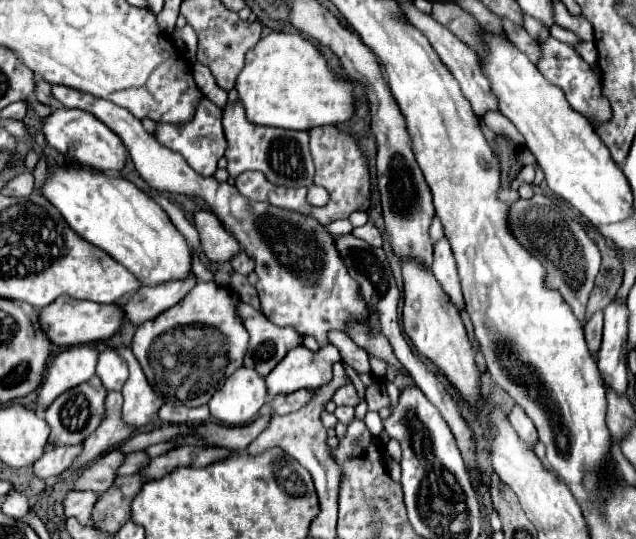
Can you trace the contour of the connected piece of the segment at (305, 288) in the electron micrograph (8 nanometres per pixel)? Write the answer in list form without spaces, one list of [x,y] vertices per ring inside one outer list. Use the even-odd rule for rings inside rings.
[[[53,86],[53,96],[63,102],[65,108],[79,108],[91,112],[105,126],[109,126],[127,146],[129,156],[141,174],[141,178],[155,190],[199,196],[209,208],[221,218],[225,230],[231,232],[239,244],[255,258],[255,272],[259,276],[257,292],[261,298],[261,312],[277,326],[293,326],[299,334],[315,336],[319,346],[329,344],[329,330],[345,330],[349,316],[367,318],[367,306],[359,296],[359,286],[347,274],[347,268],[335,250],[333,236],[313,218],[281,210],[263,202],[249,202],[243,198],[235,186],[219,184],[213,176],[199,176],[183,156],[171,152],[145,132],[139,118],[127,114],[127,110],[107,102],[103,98],[91,98],[81,90],[71,90],[69,86]]]

